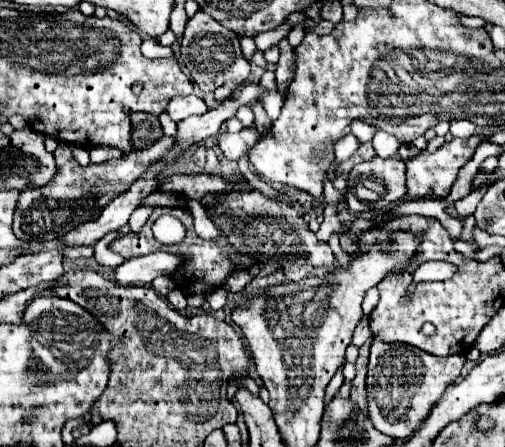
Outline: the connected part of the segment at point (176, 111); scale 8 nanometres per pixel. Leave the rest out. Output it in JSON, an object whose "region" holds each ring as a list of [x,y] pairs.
{"region":[[[189,95],[189,97],[175,97],[175,101],[169,101],[165,111],[173,121],[181,121],[181,119],[191,117],[191,115],[207,113],[207,105],[199,97]]]}

